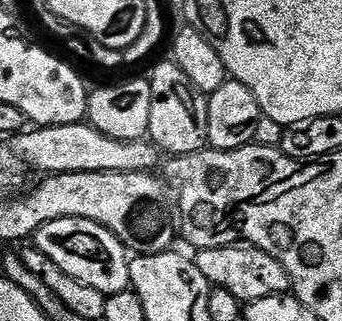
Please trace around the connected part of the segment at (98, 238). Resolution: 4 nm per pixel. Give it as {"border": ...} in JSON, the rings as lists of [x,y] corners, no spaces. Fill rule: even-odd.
{"border":[[[86,219],[51,221],[38,229],[35,236],[35,245],[44,255],[51,257],[51,261],[55,261],[55,265],[59,265],[59,269],[63,269],[63,273],[68,273],[70,277],[75,277],[75,281],[83,281],[83,285],[91,285],[91,289],[99,289],[99,293],[103,293],[106,297],[120,291],[130,290],[130,252],[125,244],[120,243],[106,227],[99,225],[95,221],[87,221]]]}

